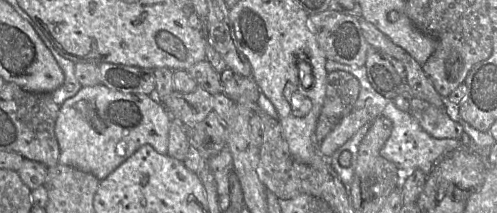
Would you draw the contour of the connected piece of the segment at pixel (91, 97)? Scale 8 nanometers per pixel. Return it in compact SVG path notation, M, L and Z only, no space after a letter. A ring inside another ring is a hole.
M105 85L82 87L61 106L55 123L55 134L60 147L58 163L69 165L105 179L139 147L151 145L158 153L168 153L168 132L172 116L157 98L139 93L122 93Z

